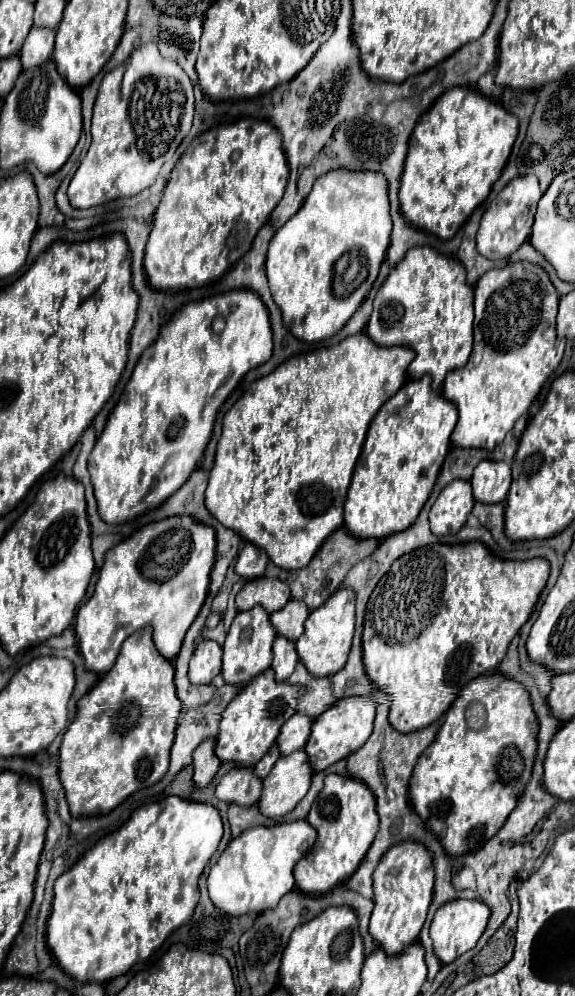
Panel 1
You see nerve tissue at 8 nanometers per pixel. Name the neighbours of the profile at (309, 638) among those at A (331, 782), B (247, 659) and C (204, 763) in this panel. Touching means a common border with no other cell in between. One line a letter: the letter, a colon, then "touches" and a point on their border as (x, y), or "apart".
A: apart
B: apart
C: apart

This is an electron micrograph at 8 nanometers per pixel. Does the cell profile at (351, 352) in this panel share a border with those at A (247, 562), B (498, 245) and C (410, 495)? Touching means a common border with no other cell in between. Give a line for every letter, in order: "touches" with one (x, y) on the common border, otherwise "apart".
A: touches (259, 547)
B: apart
C: touches (361, 449)

